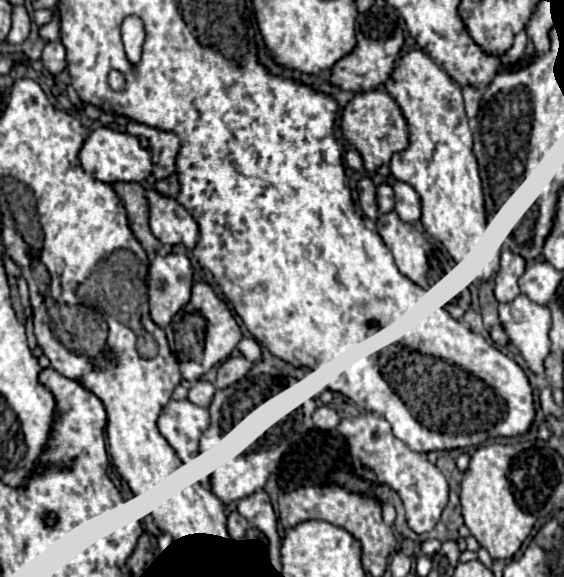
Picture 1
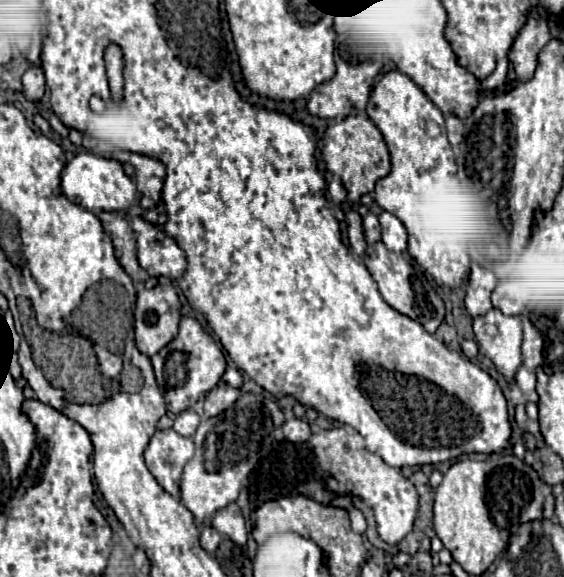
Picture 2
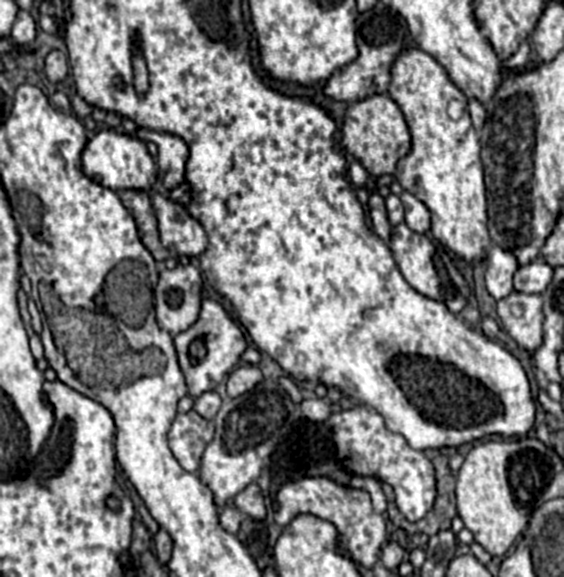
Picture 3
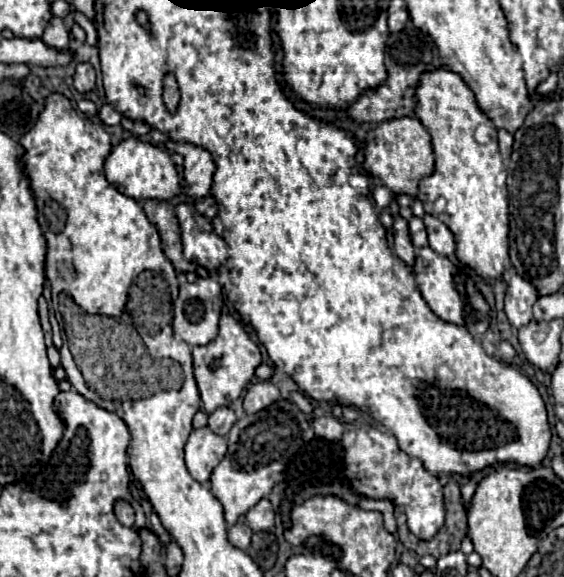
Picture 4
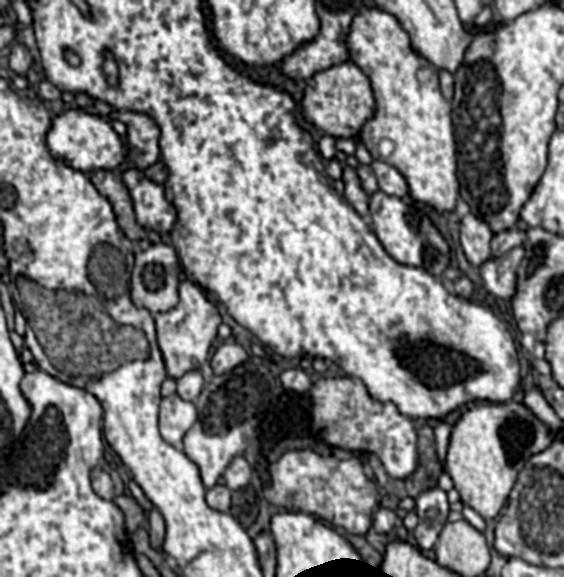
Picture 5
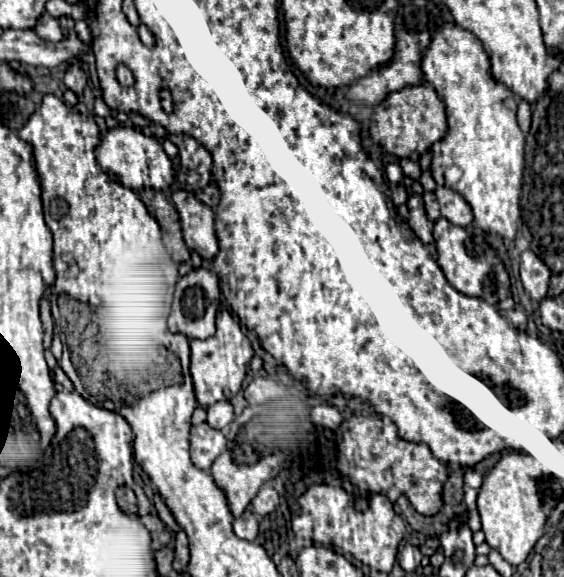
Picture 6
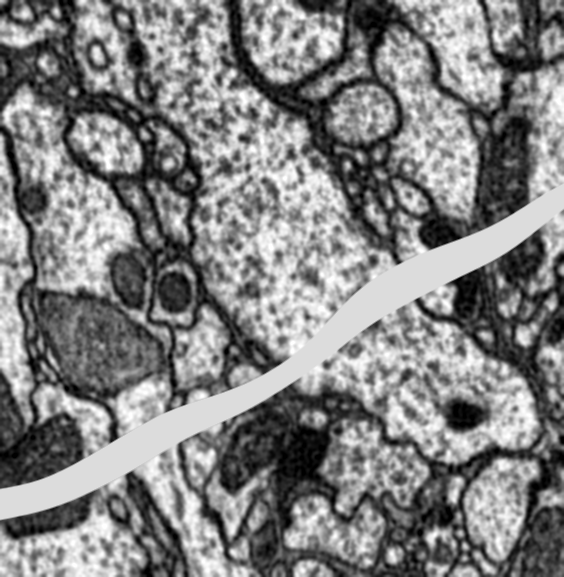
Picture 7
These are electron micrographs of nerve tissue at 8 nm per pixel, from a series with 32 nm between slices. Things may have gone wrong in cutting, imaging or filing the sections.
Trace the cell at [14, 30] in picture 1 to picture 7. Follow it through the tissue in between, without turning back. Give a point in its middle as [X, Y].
[20, 10]

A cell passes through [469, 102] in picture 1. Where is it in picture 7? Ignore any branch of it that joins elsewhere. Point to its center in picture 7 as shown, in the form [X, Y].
[481, 126]

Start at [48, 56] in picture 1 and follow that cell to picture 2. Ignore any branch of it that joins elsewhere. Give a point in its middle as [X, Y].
[34, 82]

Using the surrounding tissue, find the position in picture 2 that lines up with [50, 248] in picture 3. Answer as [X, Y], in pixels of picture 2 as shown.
[28, 269]

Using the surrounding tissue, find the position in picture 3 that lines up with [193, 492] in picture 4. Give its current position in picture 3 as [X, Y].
[181, 479]

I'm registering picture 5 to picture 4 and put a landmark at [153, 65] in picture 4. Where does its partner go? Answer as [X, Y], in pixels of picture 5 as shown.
[87, 37]

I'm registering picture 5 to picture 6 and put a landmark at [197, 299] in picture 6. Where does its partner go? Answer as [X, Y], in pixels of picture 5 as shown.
[157, 273]

